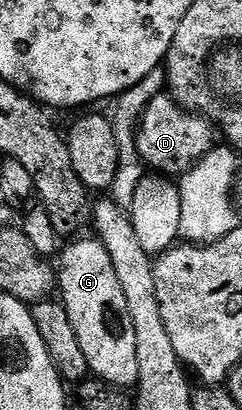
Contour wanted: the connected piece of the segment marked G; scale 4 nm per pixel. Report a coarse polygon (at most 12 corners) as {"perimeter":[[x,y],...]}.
{"perimeter":[[95,236],[58,254],[58,297],[89,374],[127,390],[138,339]]}

